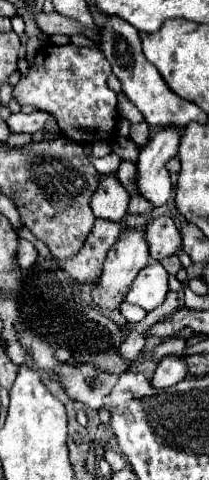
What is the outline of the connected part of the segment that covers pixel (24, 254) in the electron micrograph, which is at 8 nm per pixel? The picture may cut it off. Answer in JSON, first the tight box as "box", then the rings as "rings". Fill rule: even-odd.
{"box":[17,239,37,269],"rings":[[[21,239],[19,241],[19,247],[17,247],[17,263],[21,269],[29,269],[33,267],[37,261],[37,249],[33,247],[31,241],[27,239]]]}

